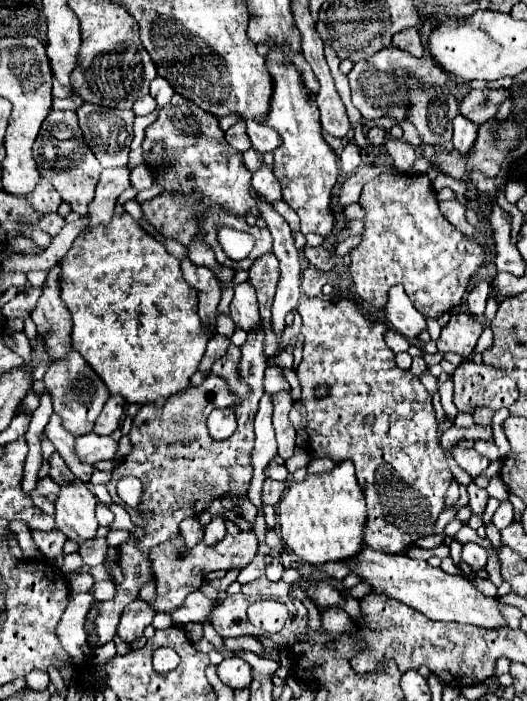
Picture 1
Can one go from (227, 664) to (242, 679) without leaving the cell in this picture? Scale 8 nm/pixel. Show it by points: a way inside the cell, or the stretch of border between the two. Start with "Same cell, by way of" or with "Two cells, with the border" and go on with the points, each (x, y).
Same cell, by way of (233, 673)

